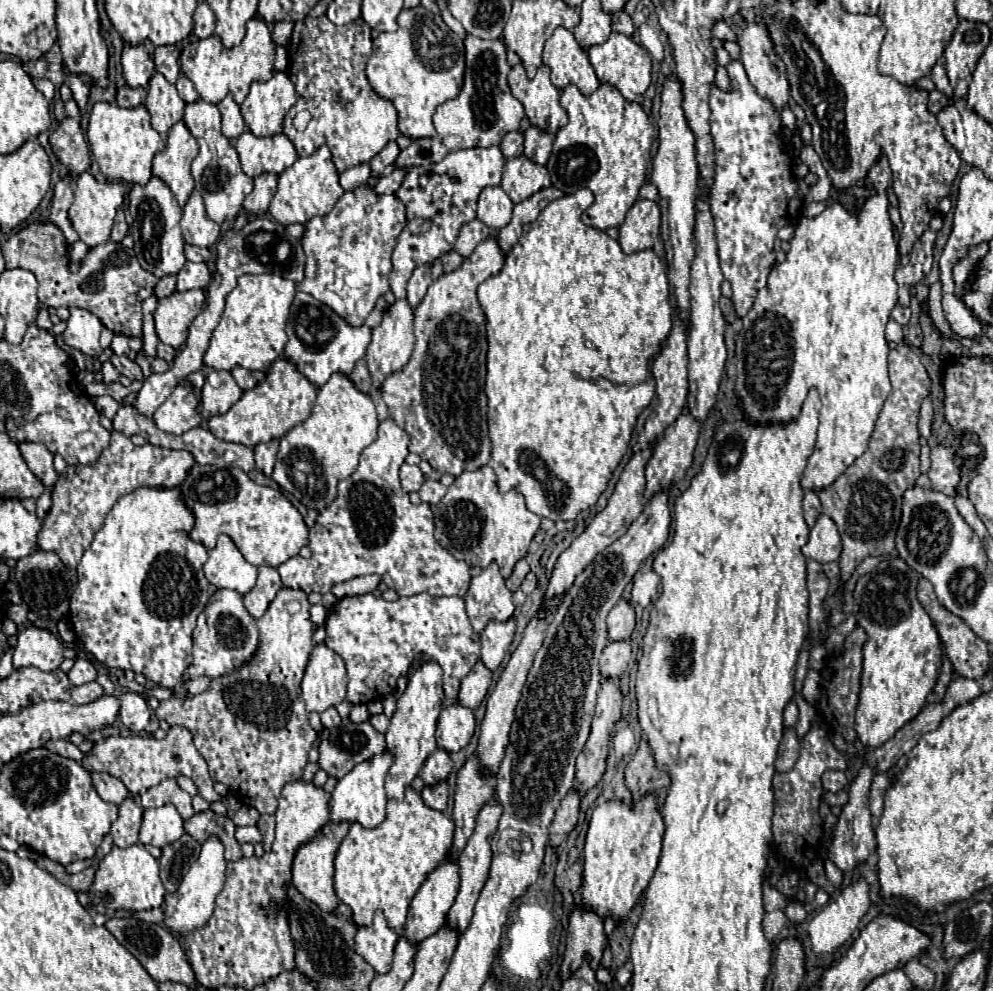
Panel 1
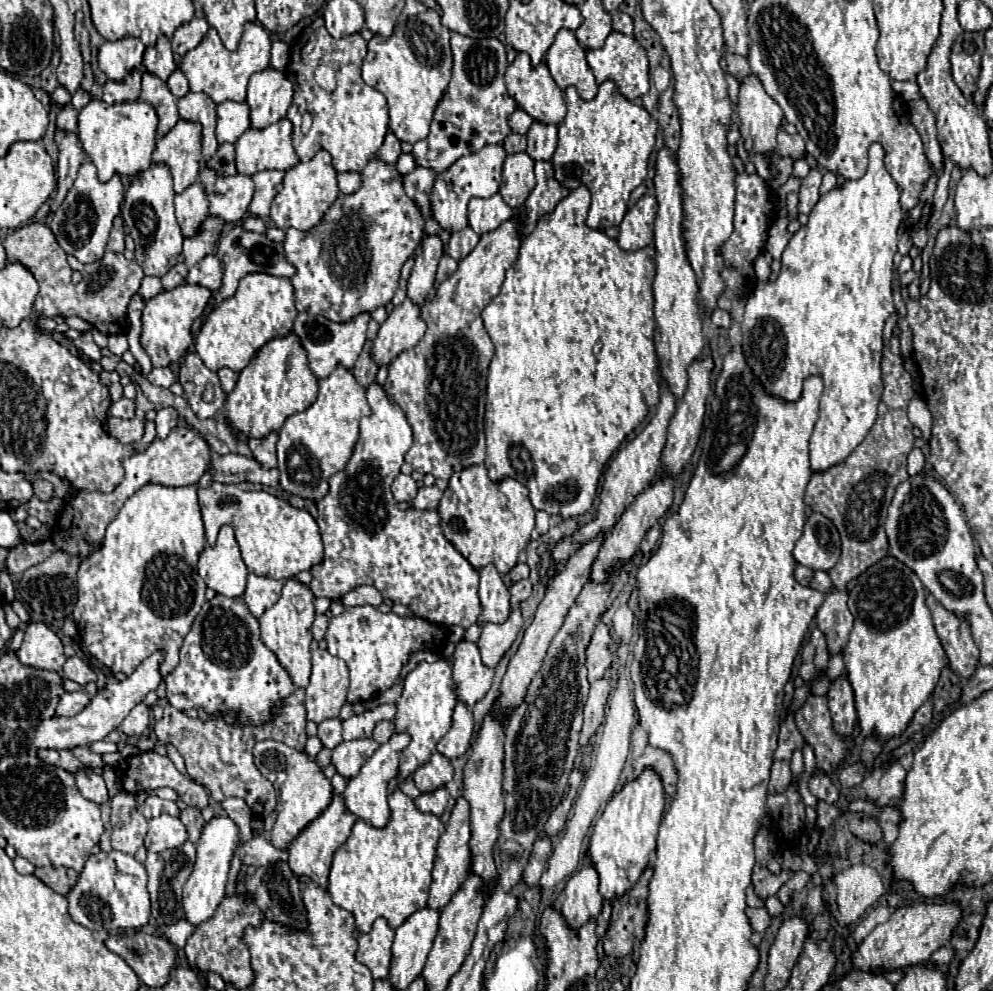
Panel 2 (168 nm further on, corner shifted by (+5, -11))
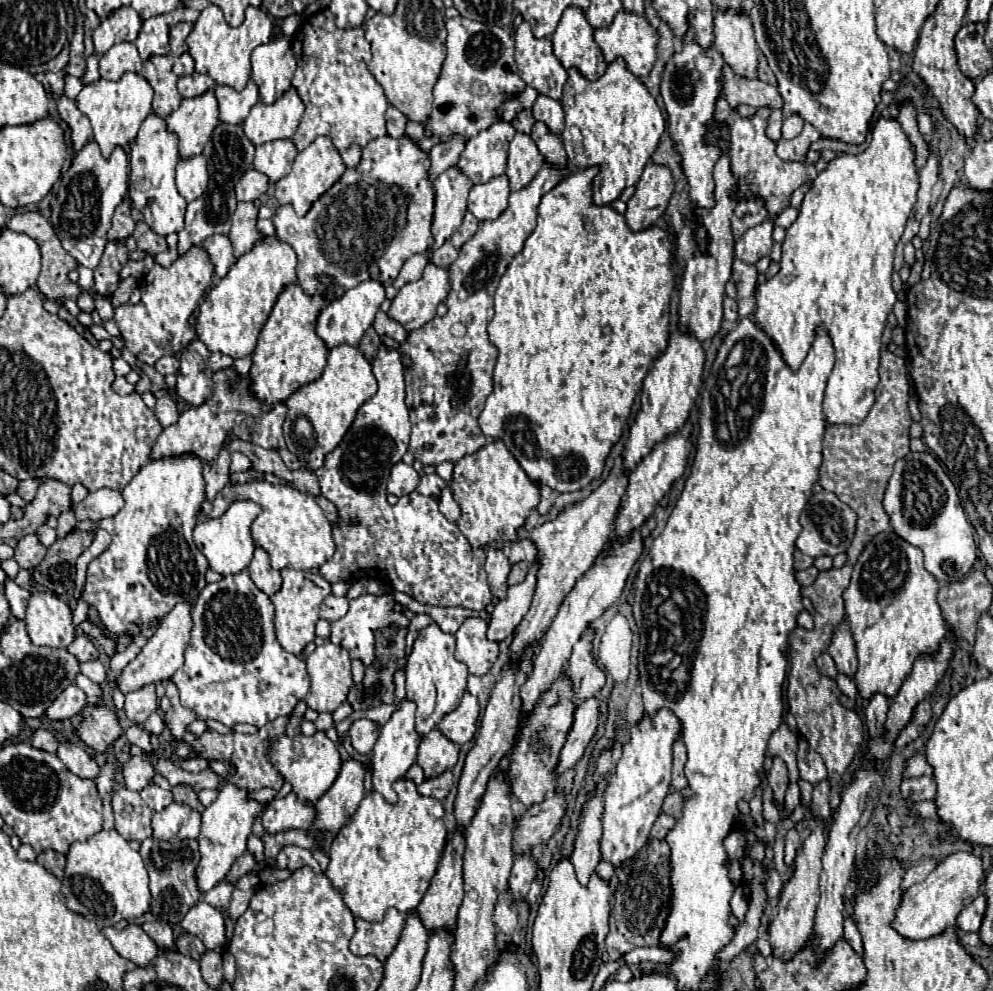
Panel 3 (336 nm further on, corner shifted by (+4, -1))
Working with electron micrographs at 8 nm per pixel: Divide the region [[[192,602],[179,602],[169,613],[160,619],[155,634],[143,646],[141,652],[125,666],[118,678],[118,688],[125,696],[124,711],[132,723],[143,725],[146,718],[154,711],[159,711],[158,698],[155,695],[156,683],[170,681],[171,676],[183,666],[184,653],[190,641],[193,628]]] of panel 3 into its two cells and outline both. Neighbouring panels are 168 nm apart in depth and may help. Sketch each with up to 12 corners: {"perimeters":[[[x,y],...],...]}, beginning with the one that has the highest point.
{"perimeters":[[[179,602],[118,678],[124,694],[183,666],[192,602]],[[155,685],[126,694],[124,711],[143,725],[159,711]]]}

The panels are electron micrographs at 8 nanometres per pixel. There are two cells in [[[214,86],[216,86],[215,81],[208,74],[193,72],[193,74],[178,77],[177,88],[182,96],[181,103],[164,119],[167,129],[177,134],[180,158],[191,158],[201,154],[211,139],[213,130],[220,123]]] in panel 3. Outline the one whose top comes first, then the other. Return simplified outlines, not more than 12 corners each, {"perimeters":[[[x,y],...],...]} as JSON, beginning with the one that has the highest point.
{"perimeters":[[[208,74],[178,77],[182,98],[199,96],[214,86]],[[215,89],[164,119],[180,158],[198,156],[220,123]]]}

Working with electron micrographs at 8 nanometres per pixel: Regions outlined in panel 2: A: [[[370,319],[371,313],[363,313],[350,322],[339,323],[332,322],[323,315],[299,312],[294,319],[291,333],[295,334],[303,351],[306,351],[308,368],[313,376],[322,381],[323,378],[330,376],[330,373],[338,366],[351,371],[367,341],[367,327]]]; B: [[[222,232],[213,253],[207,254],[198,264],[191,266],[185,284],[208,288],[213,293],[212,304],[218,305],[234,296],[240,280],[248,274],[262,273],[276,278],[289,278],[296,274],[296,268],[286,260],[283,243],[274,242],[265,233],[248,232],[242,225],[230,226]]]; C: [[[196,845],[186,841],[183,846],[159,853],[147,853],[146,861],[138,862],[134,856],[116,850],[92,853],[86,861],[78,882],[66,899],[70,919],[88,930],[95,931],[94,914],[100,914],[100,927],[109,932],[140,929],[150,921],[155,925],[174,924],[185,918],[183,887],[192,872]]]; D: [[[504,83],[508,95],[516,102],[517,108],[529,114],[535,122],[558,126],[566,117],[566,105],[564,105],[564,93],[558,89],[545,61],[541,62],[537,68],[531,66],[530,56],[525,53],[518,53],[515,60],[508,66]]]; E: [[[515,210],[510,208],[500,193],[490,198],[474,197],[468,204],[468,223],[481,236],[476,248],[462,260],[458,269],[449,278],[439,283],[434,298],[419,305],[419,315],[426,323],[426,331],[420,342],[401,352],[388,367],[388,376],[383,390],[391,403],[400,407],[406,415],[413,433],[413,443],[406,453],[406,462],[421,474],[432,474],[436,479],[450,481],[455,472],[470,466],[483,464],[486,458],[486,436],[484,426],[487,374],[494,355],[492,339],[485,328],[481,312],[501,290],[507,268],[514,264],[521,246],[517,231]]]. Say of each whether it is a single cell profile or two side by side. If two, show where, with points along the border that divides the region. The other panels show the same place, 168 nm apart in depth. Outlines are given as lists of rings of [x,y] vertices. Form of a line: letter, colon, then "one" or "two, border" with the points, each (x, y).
A: one
B: two, border (214, 252), (221, 265), (222, 272), (221, 283), (213, 293)
C: two, border (143, 863), (147, 873), (146, 889), (150, 898), (151, 920)
D: one
E: two, border (513, 217), (507, 219), (497, 228), (487, 231), (481, 237)

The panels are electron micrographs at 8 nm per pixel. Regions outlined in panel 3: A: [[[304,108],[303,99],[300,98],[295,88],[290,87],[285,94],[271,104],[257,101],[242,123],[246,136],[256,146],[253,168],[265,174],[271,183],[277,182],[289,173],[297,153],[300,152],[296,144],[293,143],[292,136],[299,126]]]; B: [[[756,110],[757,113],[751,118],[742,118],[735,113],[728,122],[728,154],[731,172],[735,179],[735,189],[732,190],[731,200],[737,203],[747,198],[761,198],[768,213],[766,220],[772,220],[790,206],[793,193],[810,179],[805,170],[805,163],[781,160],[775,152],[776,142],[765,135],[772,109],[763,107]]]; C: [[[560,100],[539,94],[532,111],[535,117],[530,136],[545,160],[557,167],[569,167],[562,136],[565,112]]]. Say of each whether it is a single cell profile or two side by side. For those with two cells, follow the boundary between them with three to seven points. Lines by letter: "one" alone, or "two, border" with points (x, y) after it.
A: two, border (291, 138), (273, 139), (260, 143), (256, 147)
B: one
C: two, border (536, 121), (543, 121), (554, 133), (559, 135)

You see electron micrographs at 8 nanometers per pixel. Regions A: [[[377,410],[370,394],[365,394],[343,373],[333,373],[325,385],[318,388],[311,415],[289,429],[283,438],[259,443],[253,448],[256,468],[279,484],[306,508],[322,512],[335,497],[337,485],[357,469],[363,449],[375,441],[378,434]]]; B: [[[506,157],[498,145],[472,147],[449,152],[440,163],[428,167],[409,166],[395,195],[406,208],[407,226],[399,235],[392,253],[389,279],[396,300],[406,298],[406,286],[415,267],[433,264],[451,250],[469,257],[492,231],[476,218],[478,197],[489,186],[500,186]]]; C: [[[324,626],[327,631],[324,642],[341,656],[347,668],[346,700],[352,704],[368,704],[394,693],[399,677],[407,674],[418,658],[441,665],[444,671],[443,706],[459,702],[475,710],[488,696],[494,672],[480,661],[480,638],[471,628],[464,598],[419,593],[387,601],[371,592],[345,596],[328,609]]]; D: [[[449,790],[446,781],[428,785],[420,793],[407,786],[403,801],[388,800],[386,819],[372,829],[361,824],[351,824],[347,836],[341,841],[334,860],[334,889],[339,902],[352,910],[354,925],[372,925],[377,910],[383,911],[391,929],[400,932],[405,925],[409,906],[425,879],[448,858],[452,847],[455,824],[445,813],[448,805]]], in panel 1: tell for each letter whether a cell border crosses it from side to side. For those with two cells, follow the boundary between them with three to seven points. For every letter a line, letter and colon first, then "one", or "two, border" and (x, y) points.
A: two, border (280, 438), (276, 457), (272, 475)
B: two, border (476, 218), (467, 222), (458, 231), (454, 241), (454, 249)
C: two, border (479, 661), (460, 680), (457, 694), (458, 701)
D: two, border (420, 793), (420, 797), (428, 806), (444, 813)

